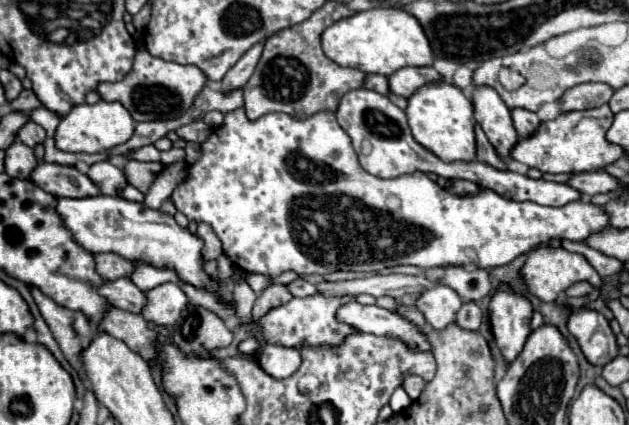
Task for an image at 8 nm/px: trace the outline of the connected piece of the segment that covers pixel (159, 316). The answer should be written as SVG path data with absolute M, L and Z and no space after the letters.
M168 282L146 292L146 304L142 308L142 316L146 322L154 322L158 326L172 326L180 318L186 304L188 298L180 290L180 286Z

